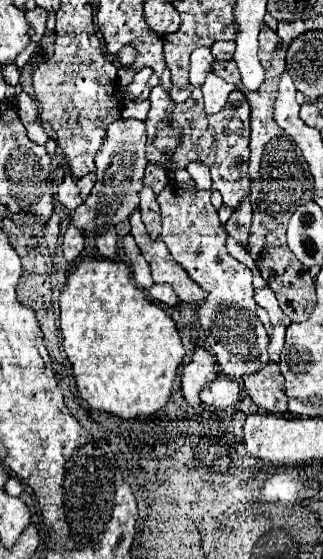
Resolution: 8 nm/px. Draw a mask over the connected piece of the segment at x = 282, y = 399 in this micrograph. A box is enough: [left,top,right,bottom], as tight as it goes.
[244,362,288,414]

